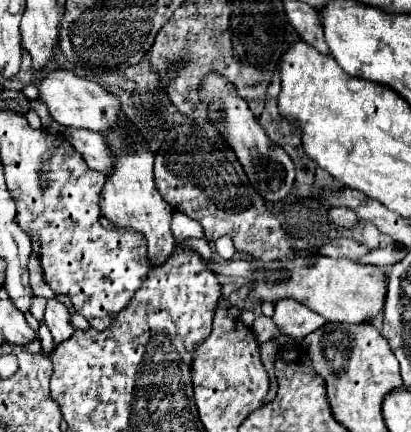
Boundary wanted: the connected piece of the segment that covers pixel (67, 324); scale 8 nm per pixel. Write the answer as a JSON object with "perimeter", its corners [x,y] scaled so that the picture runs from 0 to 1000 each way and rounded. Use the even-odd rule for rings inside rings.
{"perimeter":[[[117,692],[112,706],[112,725],[107,725],[107,748],[117,752],[131,799],[170,785],[170,775],[180,775],[180,752],[170,743],[170,725],[161,715],[156,701],[146,701],[141,692]]]}

